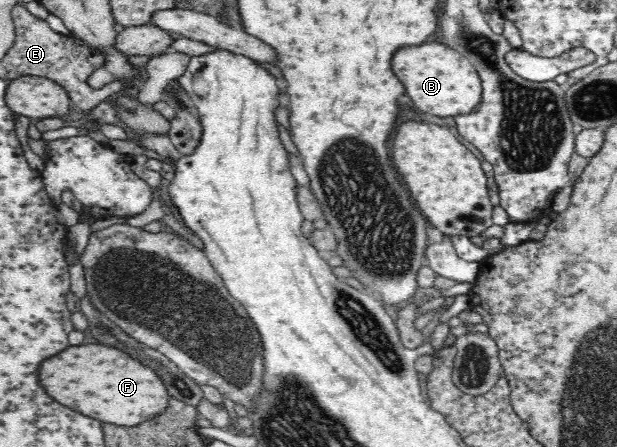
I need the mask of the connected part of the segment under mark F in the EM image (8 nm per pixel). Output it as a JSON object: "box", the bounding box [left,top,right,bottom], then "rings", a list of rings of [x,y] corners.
{"box":[40,344,171,427],"rings":[[[100,344],[70,346],[60,352],[60,356],[44,360],[40,382],[48,394],[64,406],[118,426],[133,427],[164,413],[171,397],[162,378],[152,368],[130,358],[122,350]]]}

